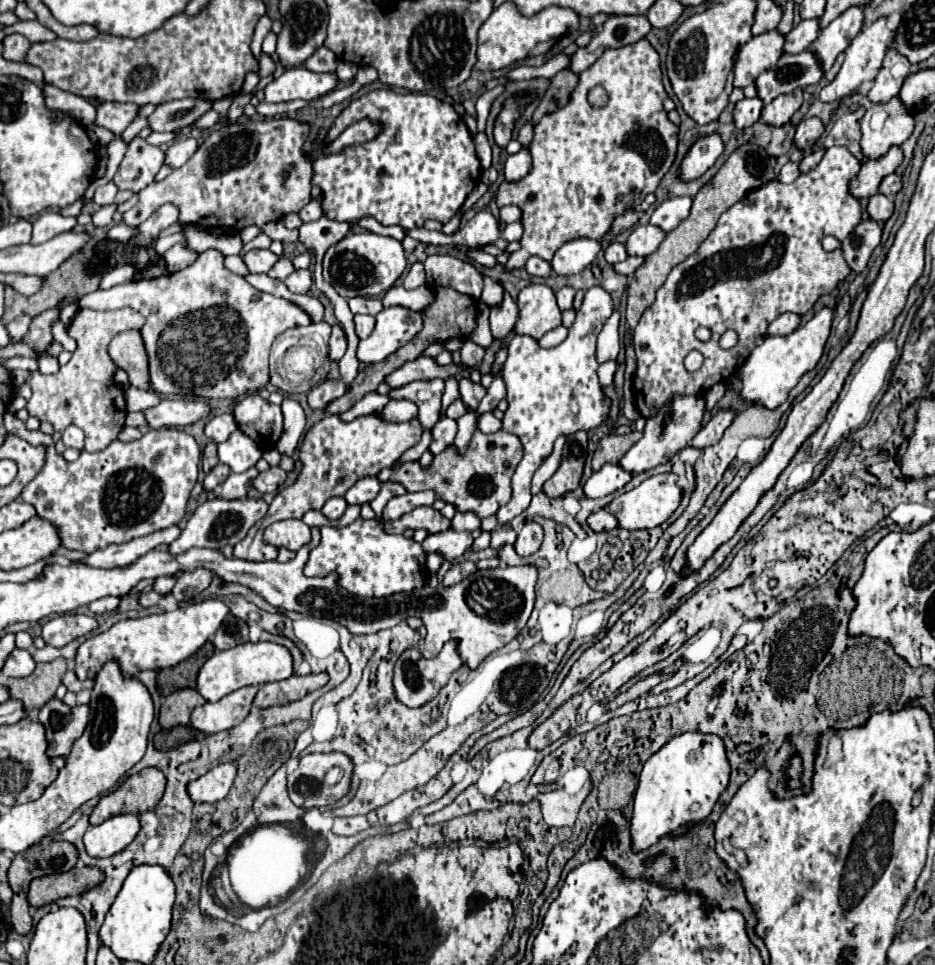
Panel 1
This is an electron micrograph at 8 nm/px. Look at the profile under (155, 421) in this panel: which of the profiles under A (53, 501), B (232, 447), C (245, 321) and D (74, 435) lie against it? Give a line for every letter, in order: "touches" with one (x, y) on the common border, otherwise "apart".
A: touches (165, 427)
B: apart
C: touches (176, 396)
D: apart

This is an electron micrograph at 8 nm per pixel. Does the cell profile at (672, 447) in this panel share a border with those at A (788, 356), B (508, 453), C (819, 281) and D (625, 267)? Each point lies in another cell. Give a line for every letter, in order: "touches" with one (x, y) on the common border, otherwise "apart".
A: apart
B: apart
C: touches (672, 398)
D: apart

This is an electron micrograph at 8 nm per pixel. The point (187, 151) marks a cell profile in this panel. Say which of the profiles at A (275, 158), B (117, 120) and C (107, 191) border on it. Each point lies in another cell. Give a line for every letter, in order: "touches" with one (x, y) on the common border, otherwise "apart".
A: touches (189, 157)
B: apart
C: apart

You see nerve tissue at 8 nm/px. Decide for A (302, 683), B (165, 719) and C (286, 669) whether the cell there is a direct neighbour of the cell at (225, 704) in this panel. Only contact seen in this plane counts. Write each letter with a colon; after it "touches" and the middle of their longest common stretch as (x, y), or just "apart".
A: touches (255, 695)
B: touches (193, 709)
C: touches (232, 692)

